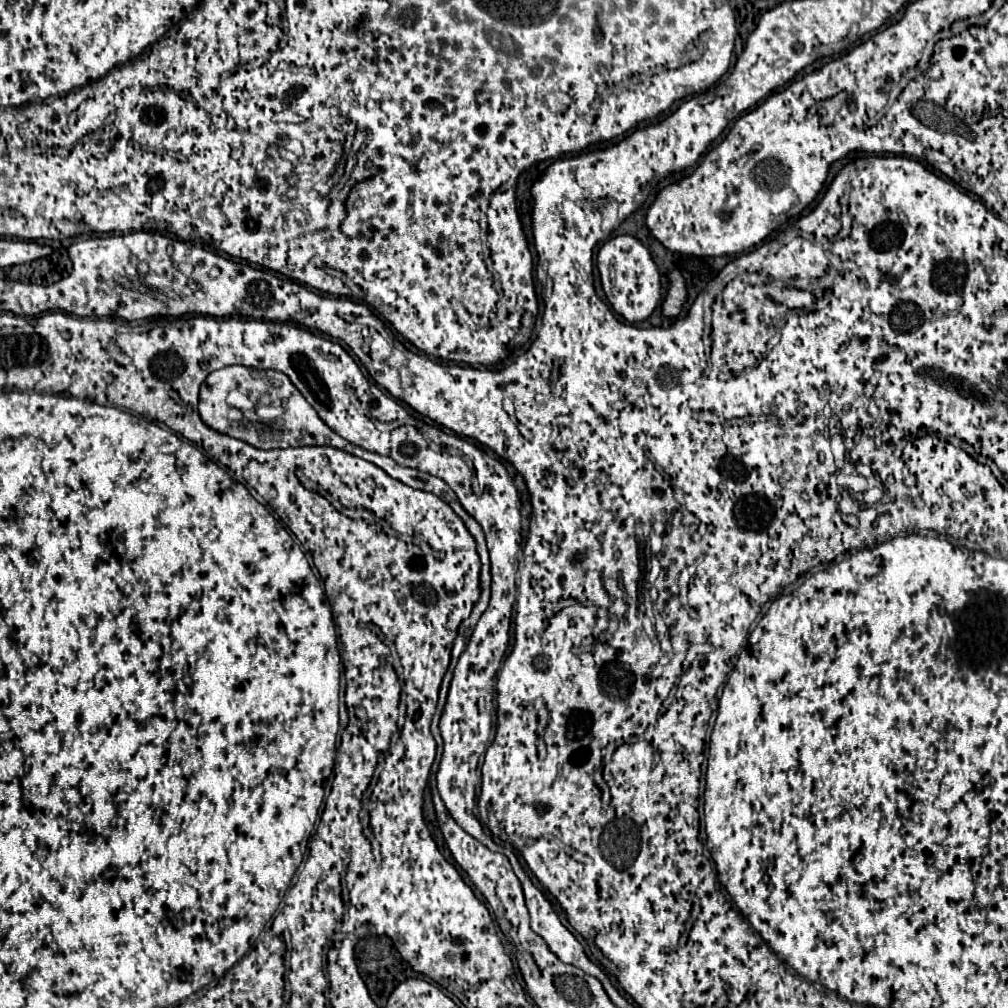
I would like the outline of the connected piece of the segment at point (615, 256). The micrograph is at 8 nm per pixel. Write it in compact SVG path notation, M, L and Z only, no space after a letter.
M619 235L609 239L597 253L597 269L601 273L601 283L605 295L614 312L619 313L629 323L647 319L661 301L660 272L651 259L649 251L629 235Z

